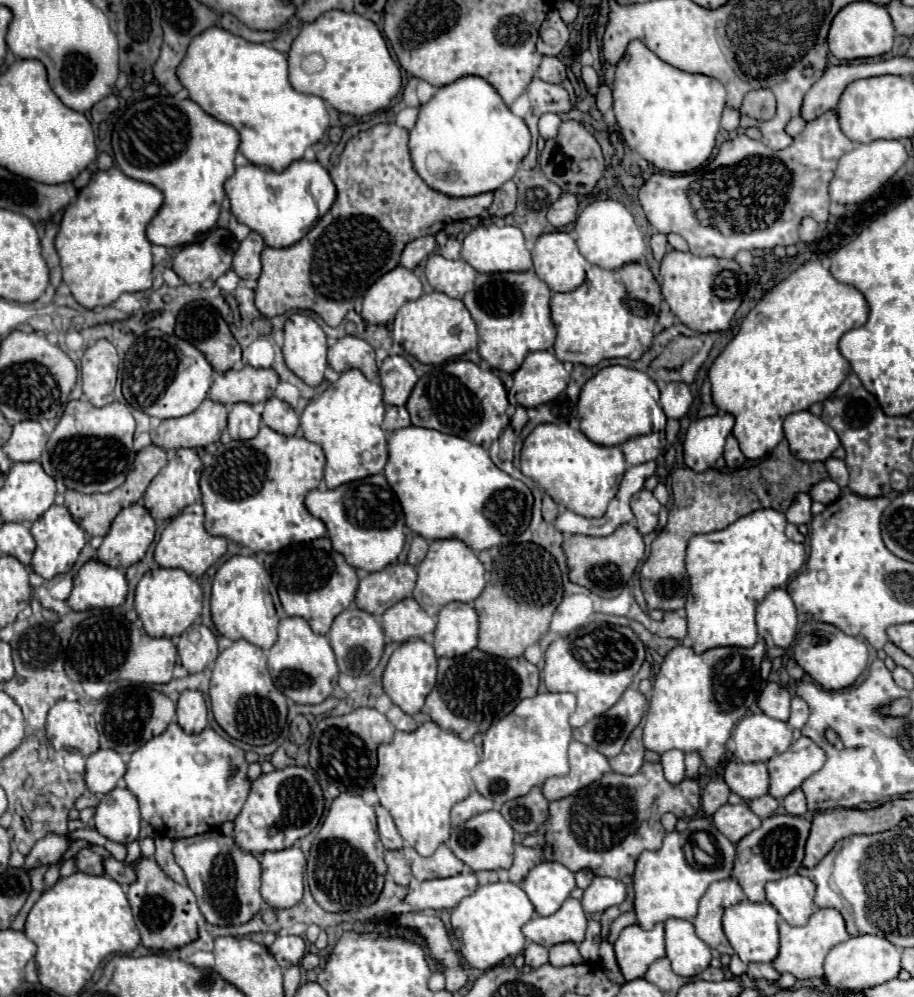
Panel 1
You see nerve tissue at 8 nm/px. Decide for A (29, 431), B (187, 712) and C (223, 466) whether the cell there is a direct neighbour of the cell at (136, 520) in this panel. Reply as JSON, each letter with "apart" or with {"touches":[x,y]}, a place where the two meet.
{"A":"apart","B":"apart","C":"apart"}

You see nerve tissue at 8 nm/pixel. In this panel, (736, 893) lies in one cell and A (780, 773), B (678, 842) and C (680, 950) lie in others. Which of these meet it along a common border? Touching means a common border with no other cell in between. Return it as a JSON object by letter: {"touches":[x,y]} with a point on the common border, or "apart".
{"A":"apart","B":{"touches":[705,893]},"C":{"touches":[700,938]}}

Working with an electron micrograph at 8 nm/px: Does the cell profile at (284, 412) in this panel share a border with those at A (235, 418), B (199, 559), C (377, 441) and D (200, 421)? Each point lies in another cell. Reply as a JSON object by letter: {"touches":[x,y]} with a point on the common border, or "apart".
{"A":{"touches":[260,416]},"B":"apart","C":{"touches":[299,423]},"D":"apart"}

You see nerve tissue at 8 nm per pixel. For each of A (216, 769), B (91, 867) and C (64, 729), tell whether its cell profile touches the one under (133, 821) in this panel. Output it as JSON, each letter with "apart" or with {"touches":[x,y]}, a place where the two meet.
{"A":{"touches":[137,803]},"B":"apart","C":"apart"}

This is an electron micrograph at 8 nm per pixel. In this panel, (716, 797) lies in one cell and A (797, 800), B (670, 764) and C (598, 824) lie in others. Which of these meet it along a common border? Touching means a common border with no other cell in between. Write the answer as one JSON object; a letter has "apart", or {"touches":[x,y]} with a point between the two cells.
{"A":"apart","B":"apart","C":{"touches":[700,798]}}

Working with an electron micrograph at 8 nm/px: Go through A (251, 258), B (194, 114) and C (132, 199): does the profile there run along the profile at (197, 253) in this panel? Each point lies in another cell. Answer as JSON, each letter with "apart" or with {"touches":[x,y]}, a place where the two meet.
{"A":{"touches":[233,255]},"B":{"touches":[202,236]},"C":"apart"}

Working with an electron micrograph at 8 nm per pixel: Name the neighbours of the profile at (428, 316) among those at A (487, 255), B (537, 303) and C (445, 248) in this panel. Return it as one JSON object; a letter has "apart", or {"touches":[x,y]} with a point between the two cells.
{"A":"apart","B":{"touches":[475,324]},"C":"apart"}

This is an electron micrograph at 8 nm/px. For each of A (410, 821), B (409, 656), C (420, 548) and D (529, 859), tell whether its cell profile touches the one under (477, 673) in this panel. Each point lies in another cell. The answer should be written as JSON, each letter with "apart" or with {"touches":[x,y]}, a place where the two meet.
{"A":{"touches":[447,730]},"B":{"touches":[433,687]},"C":"apart","D":"apart"}

